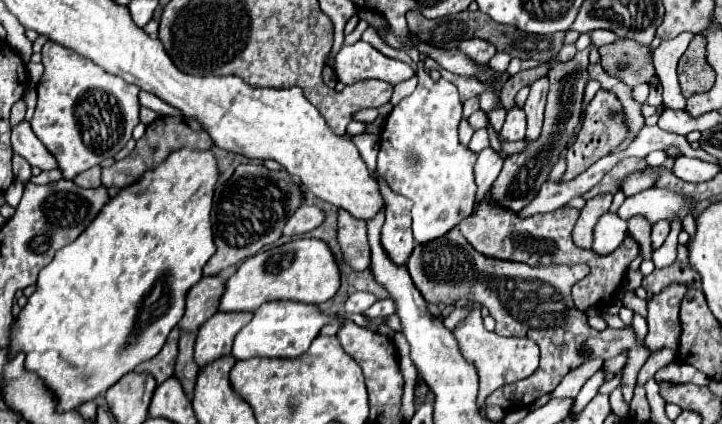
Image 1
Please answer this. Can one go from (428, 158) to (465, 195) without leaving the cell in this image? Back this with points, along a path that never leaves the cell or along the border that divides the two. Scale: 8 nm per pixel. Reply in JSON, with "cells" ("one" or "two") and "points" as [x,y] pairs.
{"cells":"one","points":[[449,166]]}

